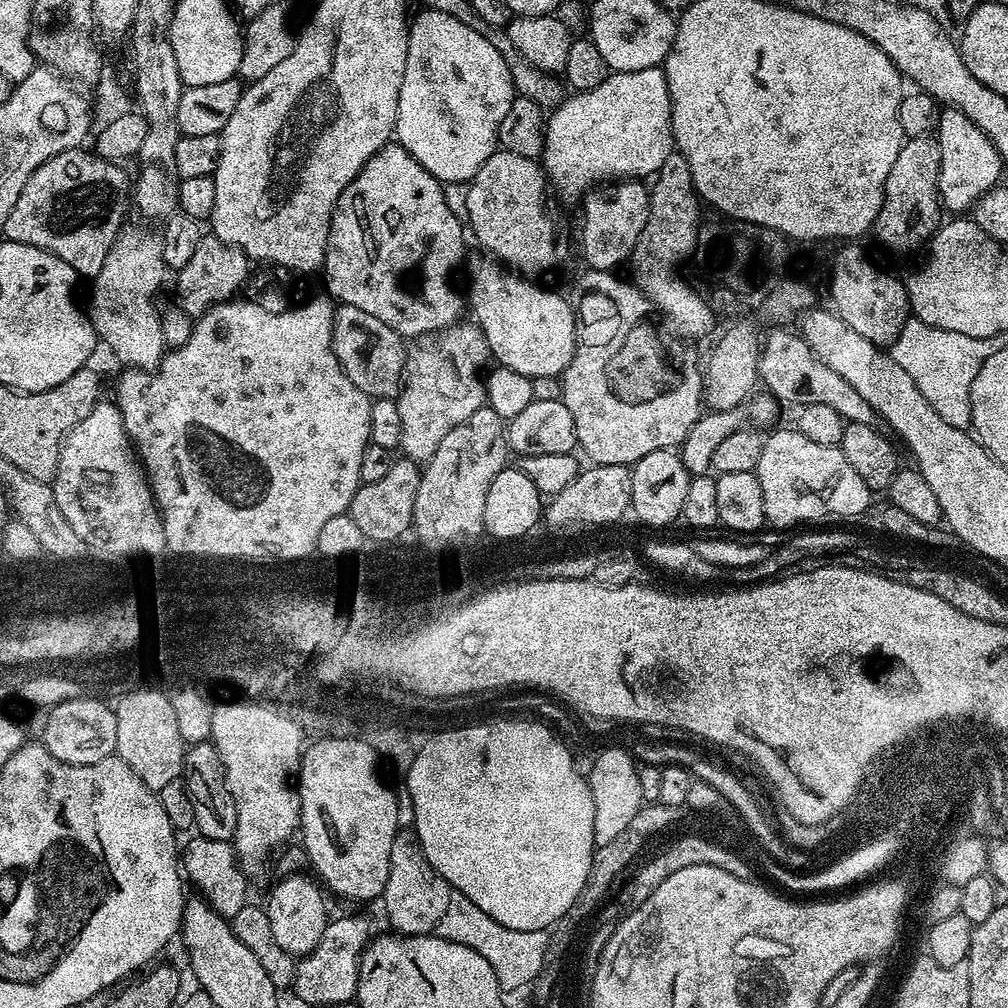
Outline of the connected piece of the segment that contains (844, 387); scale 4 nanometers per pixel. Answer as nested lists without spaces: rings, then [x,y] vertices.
[[[776,328],[768,337],[763,337],[759,383],[765,384],[768,387],[765,389],[775,396],[777,401],[789,400],[793,406],[823,402],[826,406],[838,410],[838,414],[842,414],[842,418],[847,423],[875,425],[878,417],[876,411],[870,406],[870,402],[866,402],[866,398],[862,398],[862,394],[858,394],[858,390],[854,390],[854,386],[850,386],[850,382],[846,382],[842,374],[830,370],[826,362],[816,357],[803,336],[795,331],[792,332],[787,332],[784,328]]]

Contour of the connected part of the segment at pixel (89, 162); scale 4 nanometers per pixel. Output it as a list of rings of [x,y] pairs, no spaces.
[[[83,147],[68,148],[54,154],[42,162],[30,178],[26,178],[26,186],[22,186],[22,194],[18,194],[18,202],[14,202],[10,218],[6,218],[3,239],[46,250],[51,256],[62,258],[66,266],[76,271],[77,277],[95,278],[98,270],[102,270],[102,262],[106,262],[106,254],[110,254],[110,246],[114,246],[117,234],[125,225],[124,211],[130,208],[130,176],[119,166],[117,161],[104,159]]]

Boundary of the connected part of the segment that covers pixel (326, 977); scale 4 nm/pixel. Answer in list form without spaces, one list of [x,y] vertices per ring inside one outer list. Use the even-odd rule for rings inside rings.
[[[340,916],[329,919],[326,930],[307,956],[296,962],[294,989],[304,1004],[344,1004],[356,995],[360,981],[360,955],[373,939],[372,924],[364,916]]]

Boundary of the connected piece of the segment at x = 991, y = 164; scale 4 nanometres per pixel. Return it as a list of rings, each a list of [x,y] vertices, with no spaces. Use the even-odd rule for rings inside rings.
[[[945,107],[940,113],[940,122],[934,133],[940,144],[940,169],[938,170],[938,190],[940,203],[952,214],[964,214],[978,203],[991,188],[1001,183],[1002,161],[994,142],[966,114],[956,108]]]

